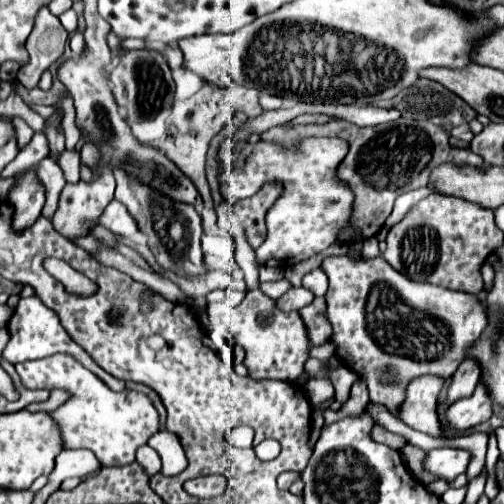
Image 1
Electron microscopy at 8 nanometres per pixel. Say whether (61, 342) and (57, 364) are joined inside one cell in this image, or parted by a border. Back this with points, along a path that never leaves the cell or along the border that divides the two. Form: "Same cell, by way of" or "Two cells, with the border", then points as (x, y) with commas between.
Two cells, with the border (15, 366), (18, 363), (40, 360), (62, 353), (74, 357), (76, 361), (79, 361), (86, 369), (95, 373), (96, 377), (99, 377), (108, 386)

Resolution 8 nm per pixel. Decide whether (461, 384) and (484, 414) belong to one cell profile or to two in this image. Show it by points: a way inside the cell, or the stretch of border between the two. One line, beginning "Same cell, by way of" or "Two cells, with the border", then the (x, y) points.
Two cells, with the border (446, 410), (448, 410), (456, 401), (460, 401), (460, 399), (465, 399), (466, 397), (471, 397), (479, 384)

